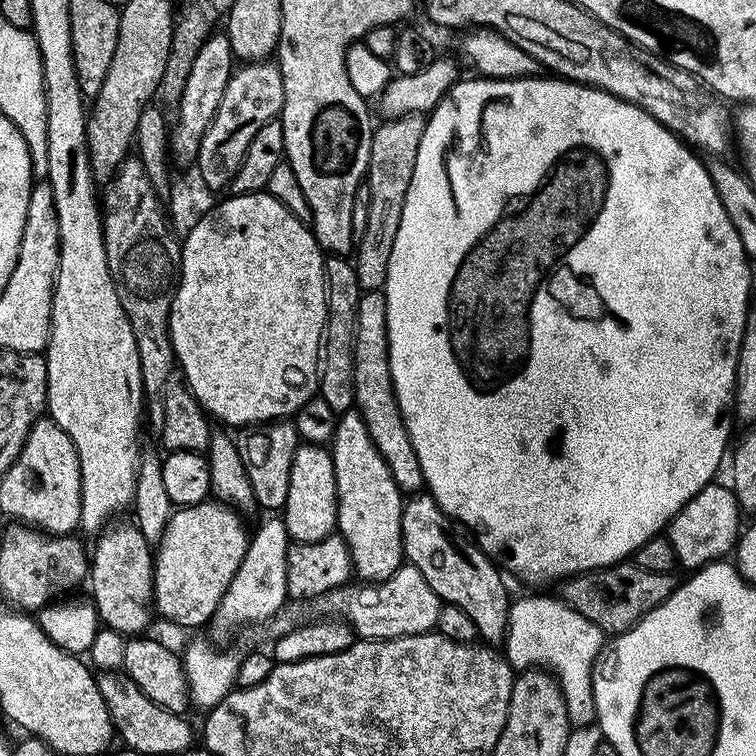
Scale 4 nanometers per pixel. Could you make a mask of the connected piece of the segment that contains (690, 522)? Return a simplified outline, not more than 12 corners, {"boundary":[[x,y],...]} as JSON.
{"boundary":[[713,482],[666,529],[681,569],[723,561],[740,538],[731,487]]}

